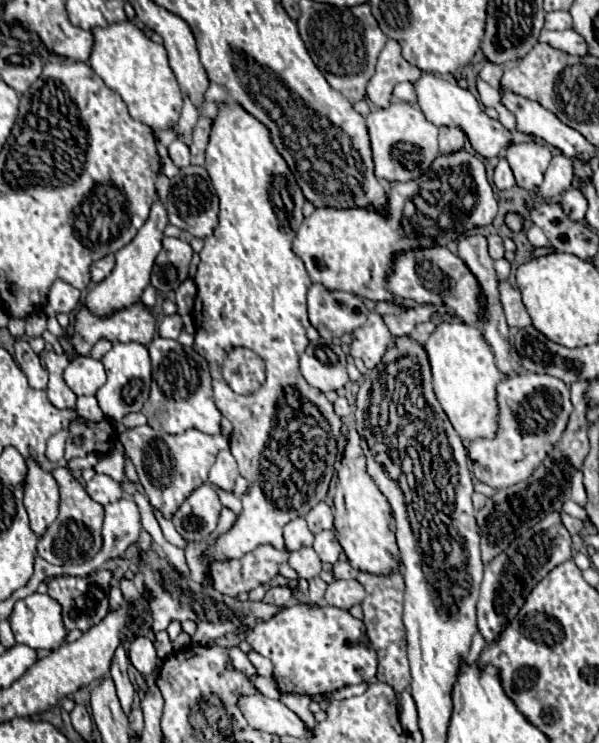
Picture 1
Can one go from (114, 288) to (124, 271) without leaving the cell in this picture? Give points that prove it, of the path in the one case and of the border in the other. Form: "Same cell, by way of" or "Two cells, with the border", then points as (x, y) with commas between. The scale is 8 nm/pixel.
Same cell, by way of (121, 279)

